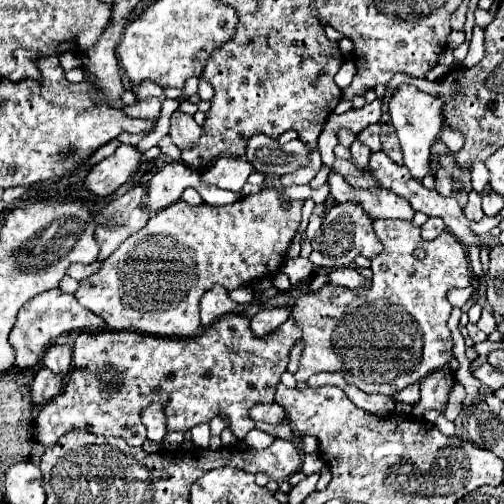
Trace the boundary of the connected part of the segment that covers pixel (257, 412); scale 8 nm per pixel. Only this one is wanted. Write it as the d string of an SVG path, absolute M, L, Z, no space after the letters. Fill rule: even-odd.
M256 403L250 409L250 417L254 421L266 421L266 423L274 423L276 425L276 423L280 423L286 417L286 413L276 403Z

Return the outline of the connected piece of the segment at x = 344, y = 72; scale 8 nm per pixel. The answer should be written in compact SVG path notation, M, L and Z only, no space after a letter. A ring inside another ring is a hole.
M346 60L338 73L335 75L334 80L336 84L344 90L352 82L356 74L356 65L353 60Z

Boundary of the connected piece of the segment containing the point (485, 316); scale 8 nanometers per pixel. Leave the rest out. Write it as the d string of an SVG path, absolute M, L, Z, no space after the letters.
M488 307L482 309L482 317L478 321L478 329L482 329L486 335L490 335L494 329L496 329L496 321L494 321L494 315Z

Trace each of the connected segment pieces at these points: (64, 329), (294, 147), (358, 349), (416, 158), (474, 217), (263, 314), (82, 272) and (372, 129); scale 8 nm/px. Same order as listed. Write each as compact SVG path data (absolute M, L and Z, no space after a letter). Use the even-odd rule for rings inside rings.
M52 289L36 295L34 299L28 301L28 305L18 313L18 321L10 333L12 347L16 349L16 361L14 365L18 367L36 367L40 363L42 353L52 345L52 341L62 335L70 333L76 329L87 331L99 331L106 327L106 323L101 317L94 315L92 311L86 311L74 295L64 293L62 289Z
M258 135L248 141L246 159L254 165L258 173L282 177L286 173L294 173L296 169L306 167L310 153L312 147L300 139L282 145L268 135Z
M402 219L374 221L374 231L382 241L384 249L378 257L374 257L376 275L372 279L370 289L360 287L356 291L348 291L348 287L326 283L318 293L302 295L296 301L292 317L296 319L296 323L300 323L302 339L306 343L300 367L294 374L297 382L306 382L312 373L328 371L328 373L342 373L346 383L360 387L364 393L396 395L406 385L422 381L434 371L448 369L448 363L454 357L452 355L454 341L446 327L448 315L452 311L452 305L446 301L446 293L454 287L458 289L470 287L472 279L464 245L448 231L428 243L420 237L420 227L412 225L412 221ZM416 249L424 249L426 257L416 259L414 257Z
M400 85L396 89L396 93L392 95L390 117L392 117L392 123L394 123L396 131L398 131L398 139L400 139L402 153L404 153L404 165L408 167L410 175L416 181L422 181L424 175L428 173L430 145L432 145L434 137L440 131L440 117L442 117L440 109L442 109L442 105L440 105L440 101L436 97L422 93L412 85Z
M472 191L472 193L470 193L470 201L468 201L468 205L464 207L464 213L466 213L466 217L468 217L470 221L480 221L480 219L484 217L480 205L482 205L480 195L476 195L476 191Z
M262 309L252 317L250 329L256 337L264 337L274 333L288 317L290 317L290 309Z
M97 261L90 265L84 265L81 263L73 263L67 269L67 275L76 279L77 281L82 280L85 277L90 276L98 272L102 266L103 262Z
M380 123L376 125L370 125L368 129L360 131L360 135L356 135L366 147L370 147L372 151L380 151L382 143L380 143Z

